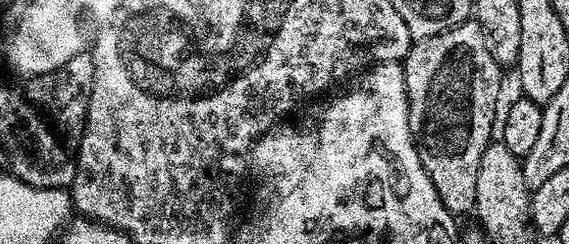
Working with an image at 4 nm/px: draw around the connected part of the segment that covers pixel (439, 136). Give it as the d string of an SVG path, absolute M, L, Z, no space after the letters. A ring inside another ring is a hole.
M468 19L463 24L446 29L432 37L416 40L401 62L407 88L409 127L415 144L419 147L419 158L445 207L450 213L470 214L477 199L477 169L487 146L492 144L491 128L496 128L495 104L499 101L499 73L501 67L487 46L487 34L479 22Z

